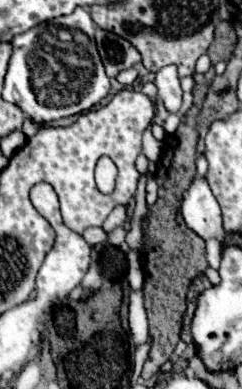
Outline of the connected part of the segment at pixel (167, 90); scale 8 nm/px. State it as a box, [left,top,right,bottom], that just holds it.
[155,65,181,113]

